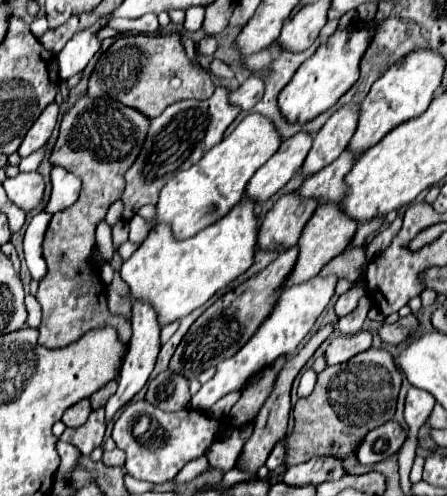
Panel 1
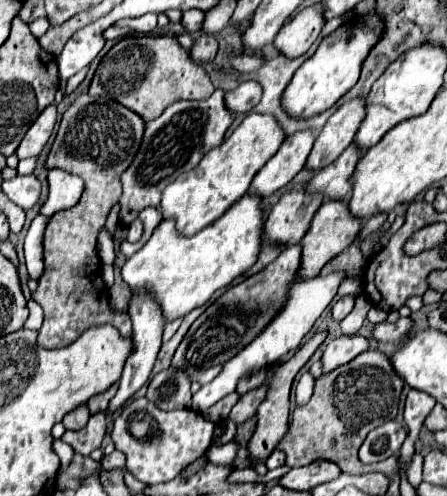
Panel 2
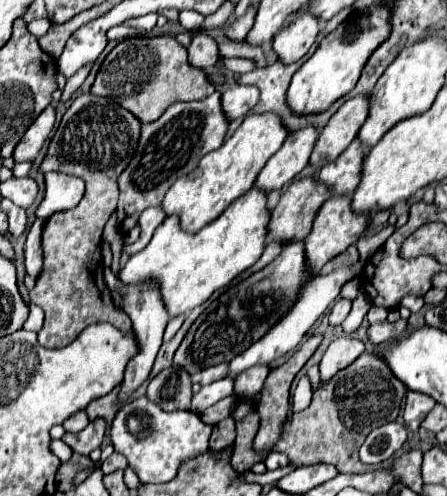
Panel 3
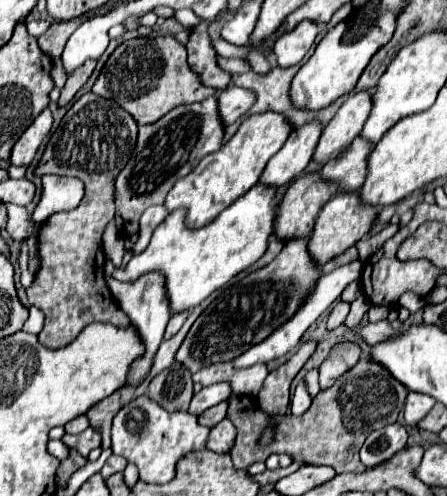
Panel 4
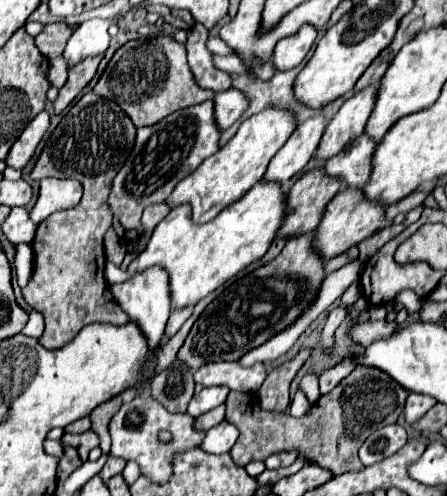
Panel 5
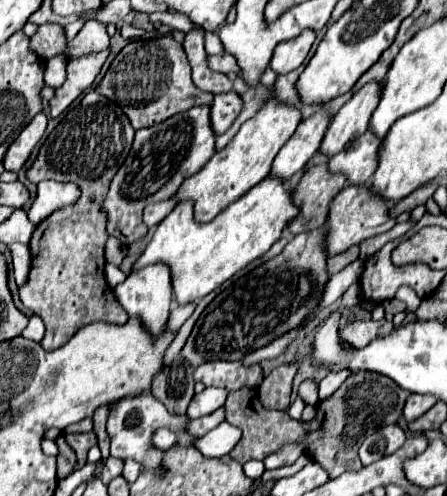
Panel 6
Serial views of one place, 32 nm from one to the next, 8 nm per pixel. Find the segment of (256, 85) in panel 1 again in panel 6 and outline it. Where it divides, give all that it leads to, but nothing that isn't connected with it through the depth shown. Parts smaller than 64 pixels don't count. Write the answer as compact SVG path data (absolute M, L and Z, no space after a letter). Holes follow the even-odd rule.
M236 92L216 94L210 108L212 108L212 130L216 132L216 136L222 136L238 116L242 100Z

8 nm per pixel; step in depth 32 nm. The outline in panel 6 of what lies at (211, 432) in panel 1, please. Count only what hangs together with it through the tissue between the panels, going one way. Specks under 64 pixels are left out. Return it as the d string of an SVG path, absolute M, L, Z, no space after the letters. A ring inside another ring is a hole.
M144 392L140 396L134 398L124 398L118 402L110 402L110 414L108 414L108 422L106 422L106 432L110 436L110 454L114 458L134 458L136 462L142 464L142 468L152 468L154 472L160 472L160 462L164 452L156 450L150 446L150 438L152 432L158 430L158 426L162 428L170 428L172 432L178 434L180 442L178 446L192 446L196 442L196 438L192 438L190 434L186 434L182 428L188 422L188 416L172 416L168 414L166 408L162 408L160 400L156 400L150 392Z

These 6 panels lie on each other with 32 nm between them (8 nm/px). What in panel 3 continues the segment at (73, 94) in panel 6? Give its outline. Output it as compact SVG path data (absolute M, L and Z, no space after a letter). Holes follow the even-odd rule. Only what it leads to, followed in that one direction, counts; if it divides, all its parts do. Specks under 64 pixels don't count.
M88 62L86 66L82 66L74 76L70 76L68 78L68 82L66 82L66 86L64 86L64 90L62 90L62 102L66 102L66 100L70 100L70 96L82 86L82 82L86 80L86 76L90 74L90 70L92 70L92 62Z

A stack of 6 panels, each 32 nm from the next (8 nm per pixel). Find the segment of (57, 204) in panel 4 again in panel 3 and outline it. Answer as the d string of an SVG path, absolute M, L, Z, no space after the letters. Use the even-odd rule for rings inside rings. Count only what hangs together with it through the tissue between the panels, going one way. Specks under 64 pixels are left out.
M60 172L44 174L44 200L36 210L36 218L50 218L56 212L70 210L78 206L84 196L84 182L76 176L66 176Z

